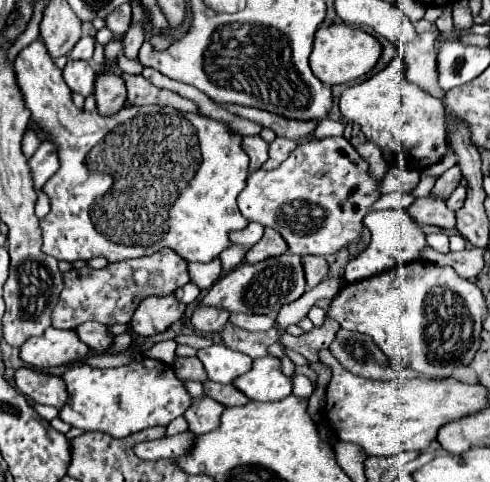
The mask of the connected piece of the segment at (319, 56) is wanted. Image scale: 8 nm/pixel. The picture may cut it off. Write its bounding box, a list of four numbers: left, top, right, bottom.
[309,23,381,85]

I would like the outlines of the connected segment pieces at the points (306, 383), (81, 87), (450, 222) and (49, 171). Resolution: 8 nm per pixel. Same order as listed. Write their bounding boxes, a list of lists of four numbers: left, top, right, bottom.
[[293,373,315,397],[63,61,97,97],[409,195,455,229],[29,141,59,189]]

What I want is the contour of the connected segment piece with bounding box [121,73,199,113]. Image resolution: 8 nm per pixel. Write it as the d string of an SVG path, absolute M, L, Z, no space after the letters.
M121 73L121 79L129 91L129 97L127 97L129 105L169 105L169 107L175 107L177 111L199 113L199 107L191 99L185 99L167 89L159 89L153 83L149 83L143 75Z

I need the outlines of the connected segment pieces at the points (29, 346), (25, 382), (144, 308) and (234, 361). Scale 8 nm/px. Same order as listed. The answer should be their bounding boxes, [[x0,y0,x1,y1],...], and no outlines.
[[21,327,91,369],[15,367,67,409],[131,295,185,337],[197,343,253,383]]

